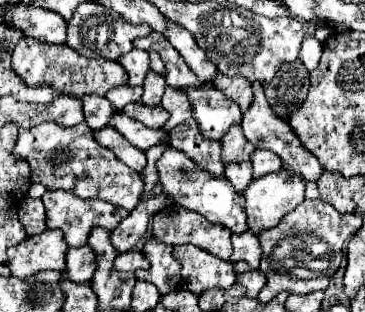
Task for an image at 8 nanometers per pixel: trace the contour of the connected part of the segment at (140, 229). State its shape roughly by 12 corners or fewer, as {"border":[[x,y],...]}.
{"border":[[160,193],[142,199],[110,233],[118,253],[146,235],[150,217],[172,203]]}

